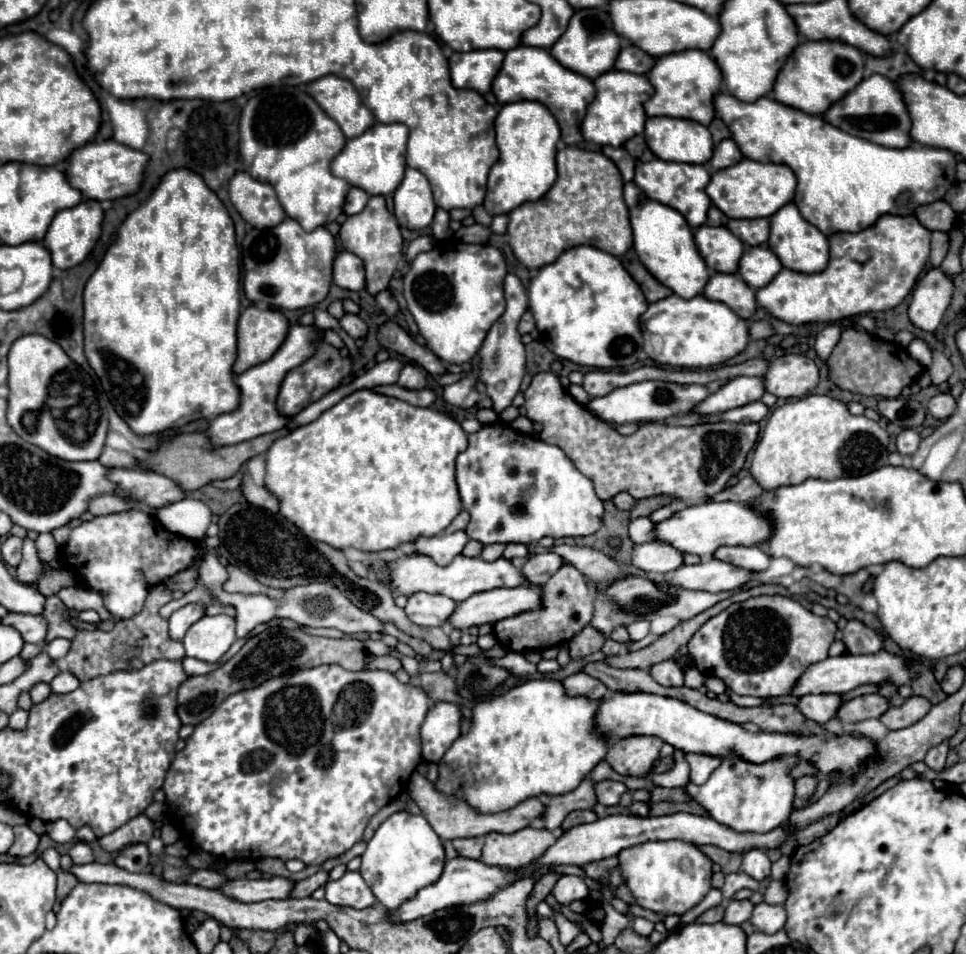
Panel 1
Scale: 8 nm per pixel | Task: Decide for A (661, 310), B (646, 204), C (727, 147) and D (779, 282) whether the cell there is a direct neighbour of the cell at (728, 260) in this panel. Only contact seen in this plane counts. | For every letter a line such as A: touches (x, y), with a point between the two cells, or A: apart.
A: apart
B: touches (698, 252)
C: apart
D: apart

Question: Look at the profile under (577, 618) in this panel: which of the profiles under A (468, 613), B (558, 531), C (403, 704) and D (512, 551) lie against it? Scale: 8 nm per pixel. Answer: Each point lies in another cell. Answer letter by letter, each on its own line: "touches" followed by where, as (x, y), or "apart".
A: touches (523, 611)
B: apart
C: apart
D: apart

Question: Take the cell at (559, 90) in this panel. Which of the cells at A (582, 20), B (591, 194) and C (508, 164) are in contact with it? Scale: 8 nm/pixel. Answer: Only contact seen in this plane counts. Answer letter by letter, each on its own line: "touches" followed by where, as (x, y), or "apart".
A: touches (569, 68)
B: touches (577, 146)
C: touches (545, 107)

